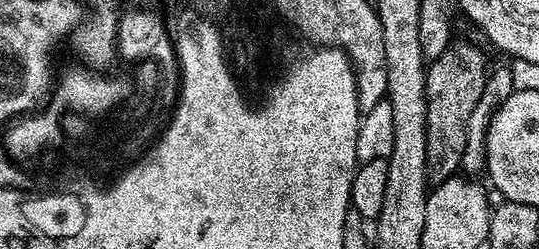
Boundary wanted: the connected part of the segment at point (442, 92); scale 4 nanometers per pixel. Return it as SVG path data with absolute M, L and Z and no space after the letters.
M455 40L445 48L445 52L441 52L439 58L434 59L426 67L426 71L427 103L431 106L431 118L435 118L435 122L431 122L431 155L427 157L427 169L430 181L438 184L445 178L456 177L458 170L455 169L460 169L463 166L463 157L459 155L459 150L465 152L466 148L463 145L463 134L459 134L459 126L455 126L455 122L439 122L439 118L467 118L467 110L477 108L477 100L481 100L483 79L485 77L483 56L475 47Z

